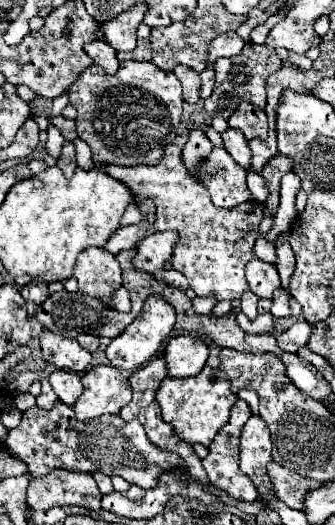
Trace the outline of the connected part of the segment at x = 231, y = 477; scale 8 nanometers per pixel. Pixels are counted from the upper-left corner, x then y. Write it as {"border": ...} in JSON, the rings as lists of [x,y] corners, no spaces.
{"border":[[[238,400],[234,406],[232,406],[232,414],[230,414],[230,420],[224,424],[224,428],[216,434],[216,438],[214,438],[214,442],[210,444],[210,452],[208,452],[208,456],[202,460],[202,466],[204,466],[204,470],[206,470],[206,474],[208,474],[208,480],[214,484],[214,486],[218,486],[220,490],[224,490],[224,492],[228,492],[232,498],[236,498],[236,500],[244,500],[244,502],[254,502],[256,498],[258,498],[258,490],[256,490],[256,486],[240,472],[240,468],[238,468],[238,454],[240,454],[240,448],[238,448],[238,442],[240,442],[240,432],[242,432],[242,428],[244,428],[244,424],[246,424],[246,420],[252,416],[252,412],[250,412],[250,406],[248,404],[244,404],[242,400]]]}

